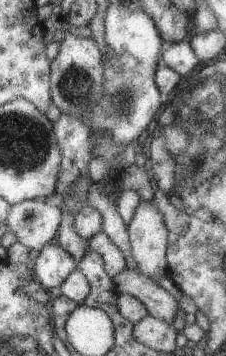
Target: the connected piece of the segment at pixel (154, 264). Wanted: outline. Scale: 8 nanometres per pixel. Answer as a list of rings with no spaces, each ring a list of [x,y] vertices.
[[[139,200],[127,227],[136,270],[151,280],[166,272],[167,228],[155,202]]]

